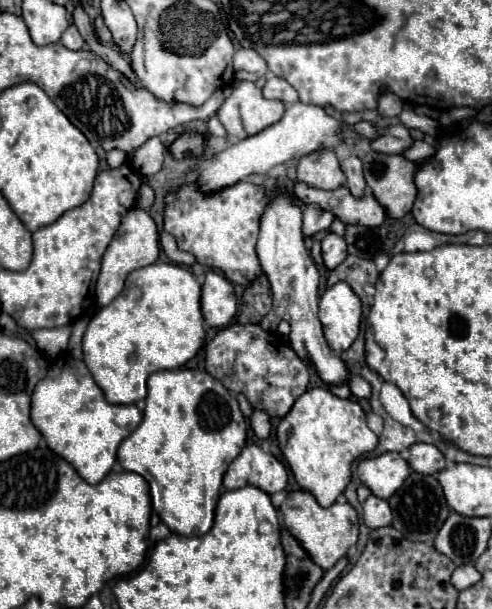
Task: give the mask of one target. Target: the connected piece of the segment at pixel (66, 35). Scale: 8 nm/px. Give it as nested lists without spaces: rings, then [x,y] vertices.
[[[71,24],[71,26],[63,32],[63,46],[69,48],[69,50],[81,50],[83,44],[85,44],[85,42],[83,42],[81,34],[79,34],[77,28]]]

